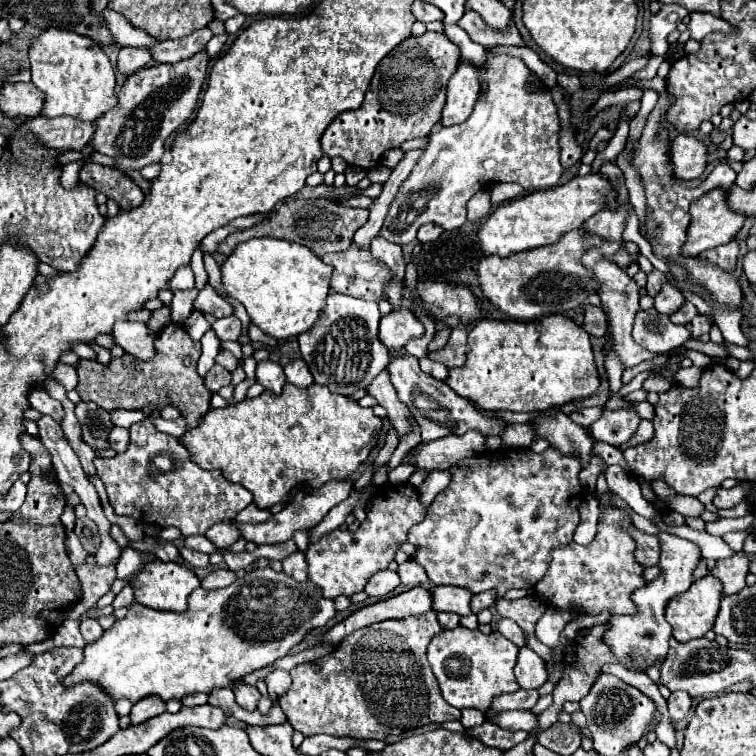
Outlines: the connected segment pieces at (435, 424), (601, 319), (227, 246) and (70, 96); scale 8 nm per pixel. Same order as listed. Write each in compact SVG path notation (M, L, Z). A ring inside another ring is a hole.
M397 357L389 363L387 367L389 375L391 375L391 383L395 385L399 399L409 407L409 411L415 415L419 427L421 427L421 439L423 441L435 441L441 437L447 437L449 433L455 435L463 435L469 429L479 429L487 435L495 435L495 429L491 429L491 425L499 425L499 433L503 435L503 431L507 429L507 423L499 421L499 419L489 419L483 413L479 413L471 401L467 401L465 397L459 397L451 387L445 385L445 381L437 381L431 375L423 373L419 369L419 361L415 357Z
M587 305L587 307L585 307L583 329L585 329L591 337L603 337L605 331L607 331L607 319L605 319L605 313L603 313L599 307Z
M293 197L287 203L279 205L275 209L275 213L267 215L261 223L253 225L251 229L231 233L231 237L227 237L227 241L223 245L219 245L219 253L229 257L235 251L235 247L243 241L249 241L253 237L275 237L275 239L285 239L285 241L305 245L317 257L323 257L325 253L347 249L347 245L351 243L351 239L355 235L355 229L363 227L365 223L367 223L367 209L341 207L341 205L337 205L335 201L329 201L329 199L299 199L299 197Z
M45 29L29 47L31 75L37 89L45 93L45 117L71 115L81 121L95 121L115 107L115 71L101 45L73 31Z

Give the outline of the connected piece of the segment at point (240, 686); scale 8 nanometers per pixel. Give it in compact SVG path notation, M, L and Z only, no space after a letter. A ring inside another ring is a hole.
M237 683L235 687L233 687L233 693L235 693L235 699L237 699L237 703L241 705L241 707L245 707L245 709L249 709L249 711L255 711L257 707L257 699L261 697L261 693L257 691L257 687L255 685L247 685L247 683Z

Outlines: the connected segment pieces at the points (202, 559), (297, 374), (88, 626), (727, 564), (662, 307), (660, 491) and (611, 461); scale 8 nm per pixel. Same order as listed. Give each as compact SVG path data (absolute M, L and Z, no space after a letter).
M179 547L179 555L193 567L207 567L209 565L209 555L205 553L199 553L199 551L193 551L189 547Z
M303 359L291 361L285 367L285 375L287 375L287 381L293 383L295 387L303 387L305 389L305 387L313 385L313 377L311 377L311 373L309 373L309 369L307 369L307 365L305 365Z
M83 619L83 623L81 623L81 635L85 637L87 643L93 643L93 641L97 641L103 635L103 629L101 629L101 625L99 625L97 619Z
M741 551L733 557L727 559L719 559L717 565L709 571L715 579L721 581L723 585L723 595L735 595L745 587L745 577L747 577L747 565L749 559L747 555Z
M665 283L663 289L661 289L661 291L655 295L655 299L653 299L653 307L655 307L661 315L671 315L671 313L675 313L675 309L679 309L683 303L685 303L683 295L681 295L675 287L671 287L669 283Z
M653 481L651 483L653 493L657 495L659 501L663 501L671 511L677 511L681 515L689 515L689 517L699 517L701 511L705 509L695 497L687 497L681 493L675 493L665 481Z
M593 439L593 442L595 443L593 443L592 450L600 455L608 466L620 465L622 469L628 471L623 454L617 447L614 447L607 443L598 442L595 439Z

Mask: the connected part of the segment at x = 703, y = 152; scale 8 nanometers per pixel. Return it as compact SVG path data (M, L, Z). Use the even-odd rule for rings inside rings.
M679 135L671 145L671 159L677 179L691 181L701 177L707 167L707 145L695 135Z

